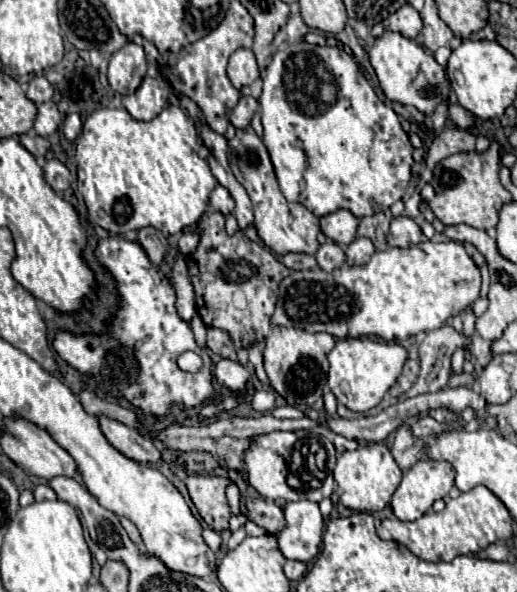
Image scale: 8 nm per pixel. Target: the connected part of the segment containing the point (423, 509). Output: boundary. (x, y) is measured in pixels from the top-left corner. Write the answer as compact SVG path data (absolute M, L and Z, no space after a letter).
M420 459L404 473L390 507L398 519L416 521L430 511L434 501L444 499L452 485L454 467L450 463Z

